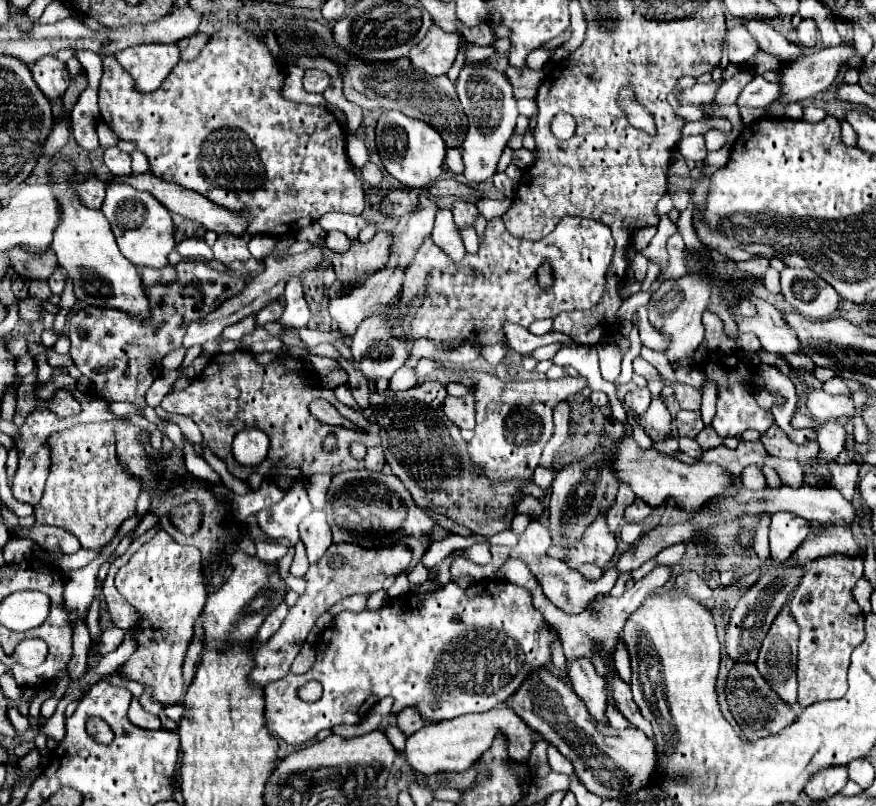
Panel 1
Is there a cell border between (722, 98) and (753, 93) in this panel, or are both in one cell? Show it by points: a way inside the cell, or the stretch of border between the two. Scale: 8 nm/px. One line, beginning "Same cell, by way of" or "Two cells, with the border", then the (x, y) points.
Two cells, with the border (736, 105), (736, 100), (738, 99), (740, 92), (749, 83), (751, 83), (751, 81), (753, 81), (753, 77)

